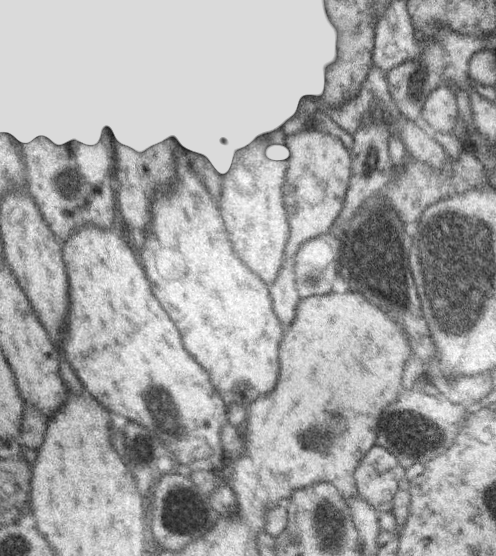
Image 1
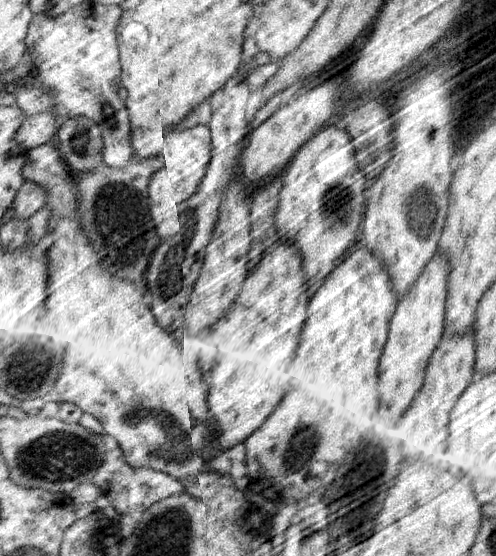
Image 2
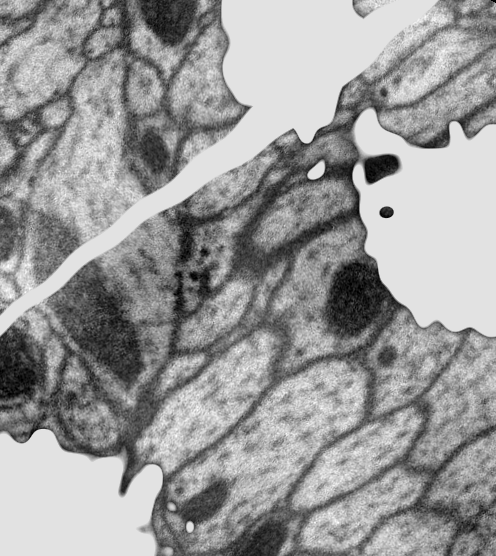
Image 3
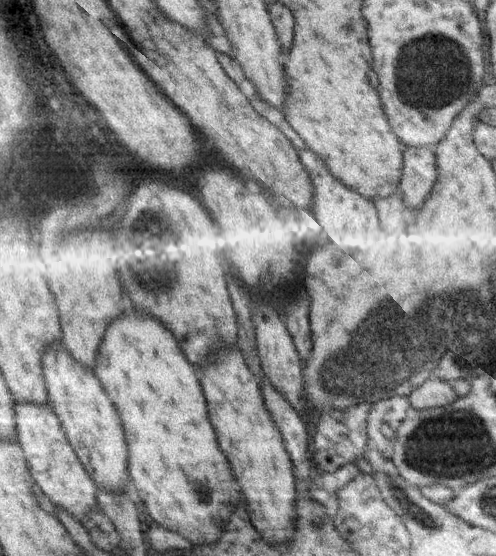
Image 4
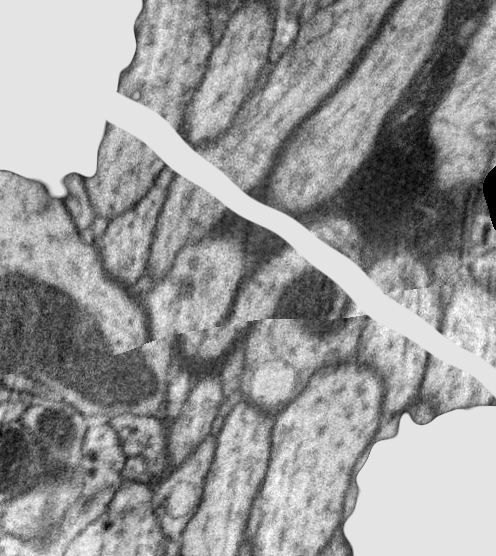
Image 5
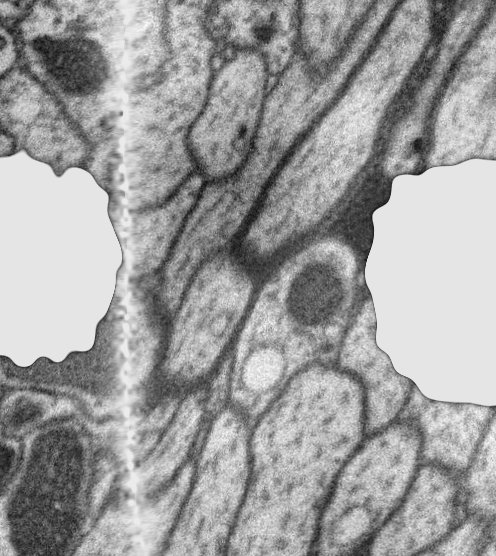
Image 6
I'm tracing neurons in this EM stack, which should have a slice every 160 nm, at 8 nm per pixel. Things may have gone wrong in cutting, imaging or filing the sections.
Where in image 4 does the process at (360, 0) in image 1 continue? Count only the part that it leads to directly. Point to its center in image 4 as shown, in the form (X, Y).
(331, 104)

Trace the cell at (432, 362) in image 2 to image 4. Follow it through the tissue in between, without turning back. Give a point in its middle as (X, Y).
(54, 470)

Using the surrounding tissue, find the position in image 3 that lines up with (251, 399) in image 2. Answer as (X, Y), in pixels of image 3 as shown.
(209, 413)

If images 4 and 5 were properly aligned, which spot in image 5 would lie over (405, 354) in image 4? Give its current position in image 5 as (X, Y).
(80, 373)

